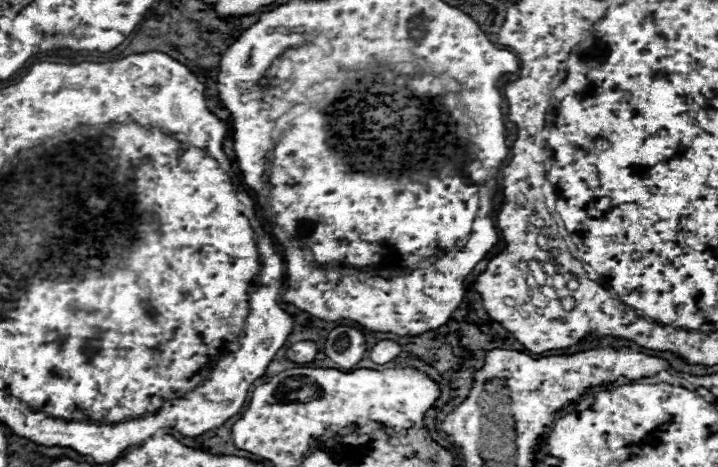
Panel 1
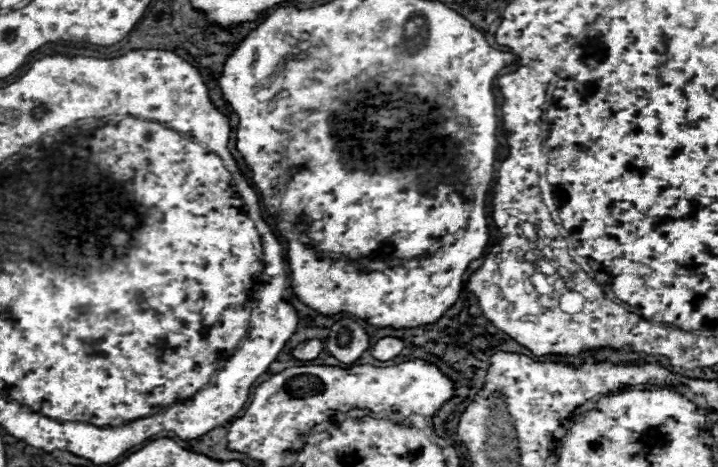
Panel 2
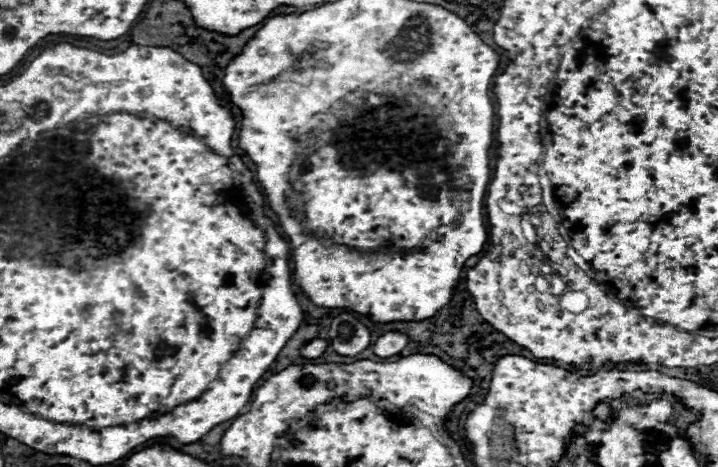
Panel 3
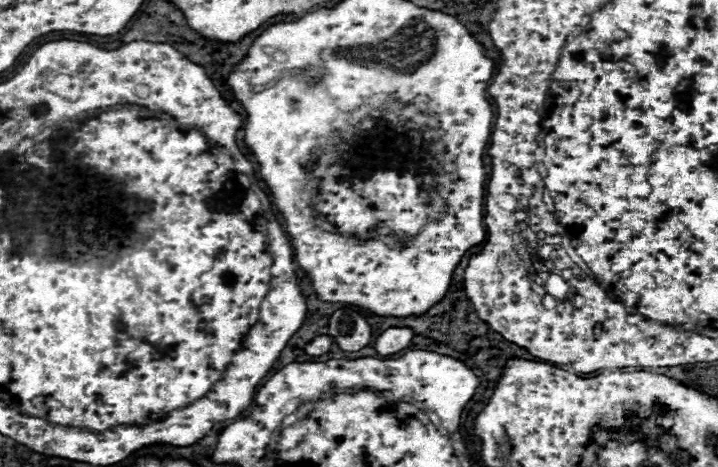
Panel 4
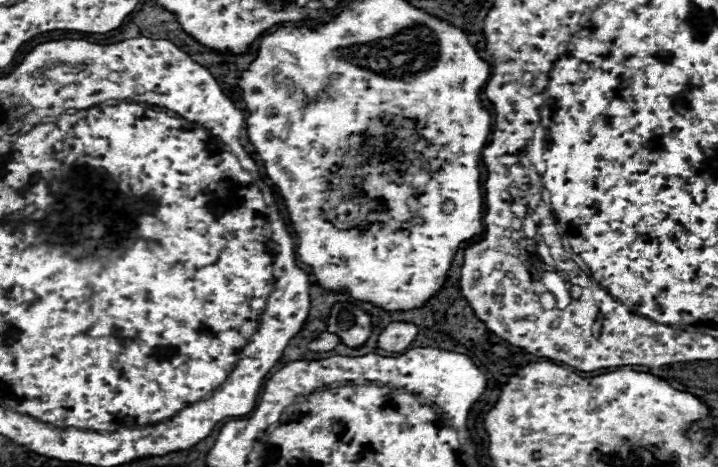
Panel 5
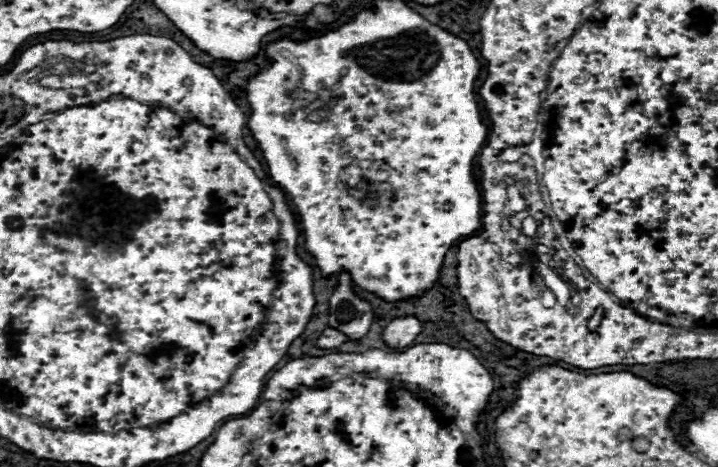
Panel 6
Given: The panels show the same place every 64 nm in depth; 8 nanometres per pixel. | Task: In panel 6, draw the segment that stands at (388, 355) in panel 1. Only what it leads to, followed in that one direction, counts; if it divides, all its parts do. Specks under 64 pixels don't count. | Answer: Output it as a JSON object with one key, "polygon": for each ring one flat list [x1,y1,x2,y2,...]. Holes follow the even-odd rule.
{"polygon":[[414,316,394,318,382,332,382,340,388,348,406,348,422,332,422,322]]}

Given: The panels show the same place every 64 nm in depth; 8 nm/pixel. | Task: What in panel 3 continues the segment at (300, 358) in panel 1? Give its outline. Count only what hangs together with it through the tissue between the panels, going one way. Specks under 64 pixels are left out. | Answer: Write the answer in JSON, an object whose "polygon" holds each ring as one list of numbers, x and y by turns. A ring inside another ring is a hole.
{"polygon":[[314,338,314,340,306,342,306,344,300,348,300,356,302,356,302,358,320,358,326,348,328,348,328,342,326,342,326,340]]}

